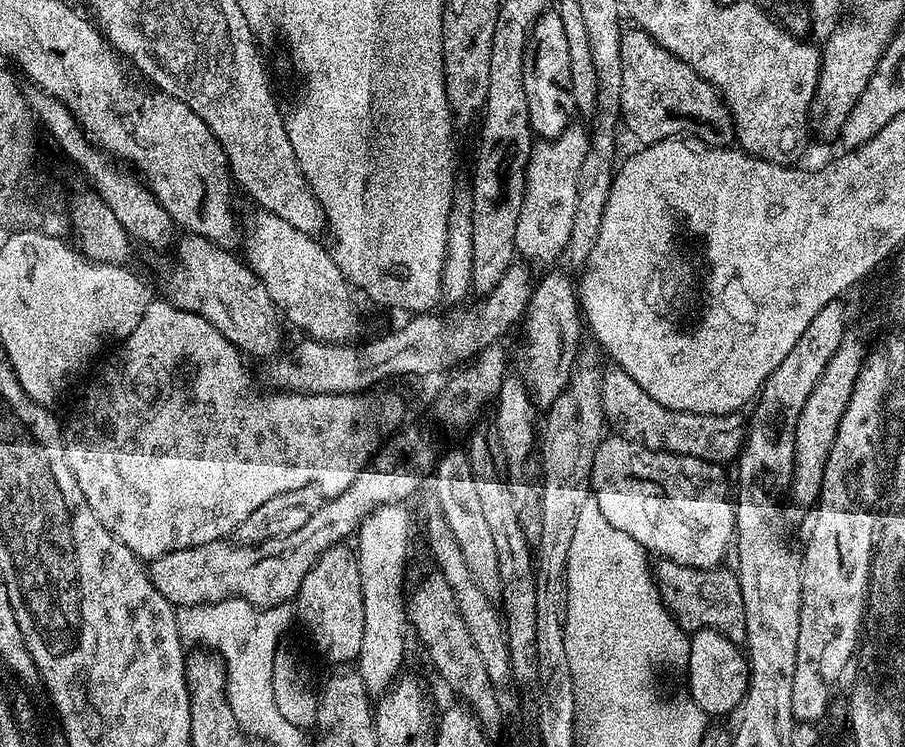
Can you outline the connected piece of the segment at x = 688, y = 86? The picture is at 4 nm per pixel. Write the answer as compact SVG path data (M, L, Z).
M625 31L620 38L620 114L623 127L628 127L644 146L683 137L683 132L701 136L712 146L727 145L724 143L733 139L734 129L732 116L720 93L690 65L654 43L646 33L631 31Z

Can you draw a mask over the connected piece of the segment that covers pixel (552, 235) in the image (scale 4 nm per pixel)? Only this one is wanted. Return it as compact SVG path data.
M569 126L554 140L544 140L533 147L525 170L524 197L517 215L516 252L525 261L548 264L565 255L574 230L574 210L578 202L578 174L586 159L589 133Z

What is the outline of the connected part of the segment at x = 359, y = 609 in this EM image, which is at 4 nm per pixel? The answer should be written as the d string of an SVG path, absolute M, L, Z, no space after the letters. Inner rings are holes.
M338 543L327 549L314 562L312 569L301 582L294 599L294 616L304 623L306 631L312 635L312 644L336 666L348 666L357 659L362 650L362 626L364 607L362 606L362 586L357 553L348 549L347 543Z

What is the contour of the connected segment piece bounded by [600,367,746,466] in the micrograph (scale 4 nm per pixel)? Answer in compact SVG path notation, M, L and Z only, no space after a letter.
M613 367L611 371L603 373L600 382L600 401L605 421L611 427L613 424L617 428L613 429L623 439L633 440L636 444L640 444L644 448L652 448L656 452L673 452L675 456L693 456L721 466L728 466L731 460L733 463L744 450L746 420L745 417L743 420L740 412L727 412L719 416L718 414L694 414L682 410L670 410L666 406L654 402L654 398L650 398L650 394L646 394L646 390L642 390L642 386L638 386L638 382L634 382L634 378L630 378L630 374L626 374L618 367Z

